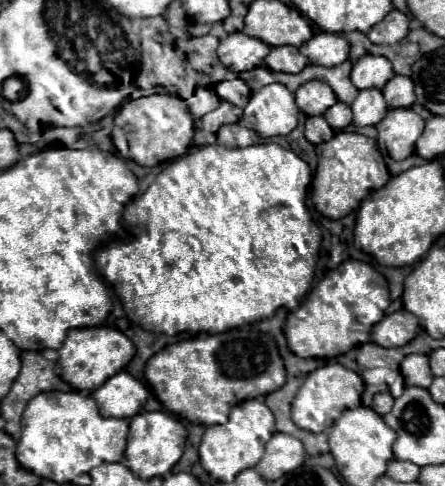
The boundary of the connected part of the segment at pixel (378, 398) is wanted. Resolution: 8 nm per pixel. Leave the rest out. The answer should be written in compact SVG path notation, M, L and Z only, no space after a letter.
M387 392L387 394L375 394L371 408L373 408L377 414L385 416L385 414L393 408L393 396L391 396L389 392Z

